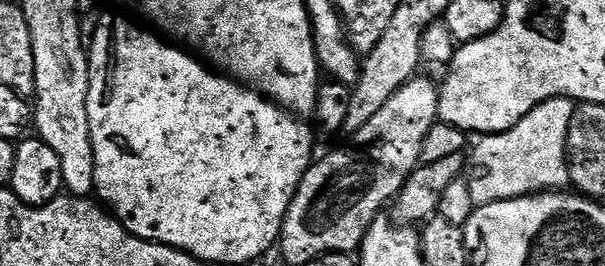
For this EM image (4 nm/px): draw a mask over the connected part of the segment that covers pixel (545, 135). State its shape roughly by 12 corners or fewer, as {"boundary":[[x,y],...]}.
{"boundary":[[552,98],[473,150],[474,204],[570,185],[575,103]]}

